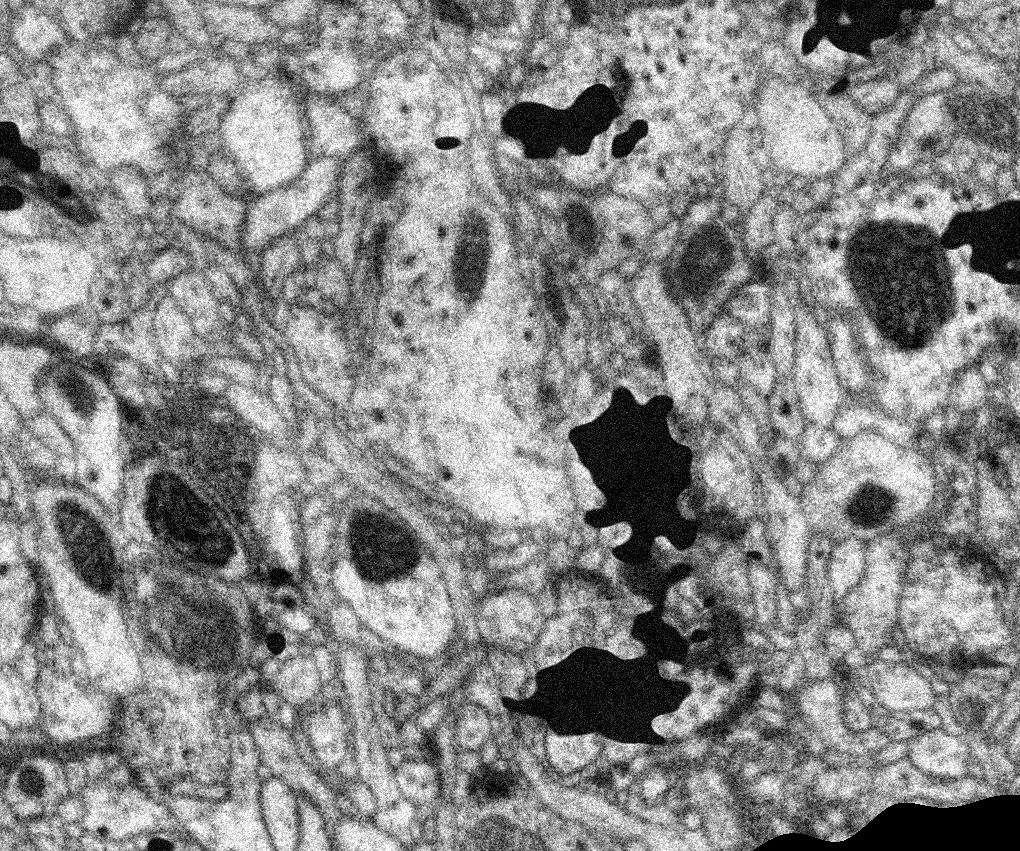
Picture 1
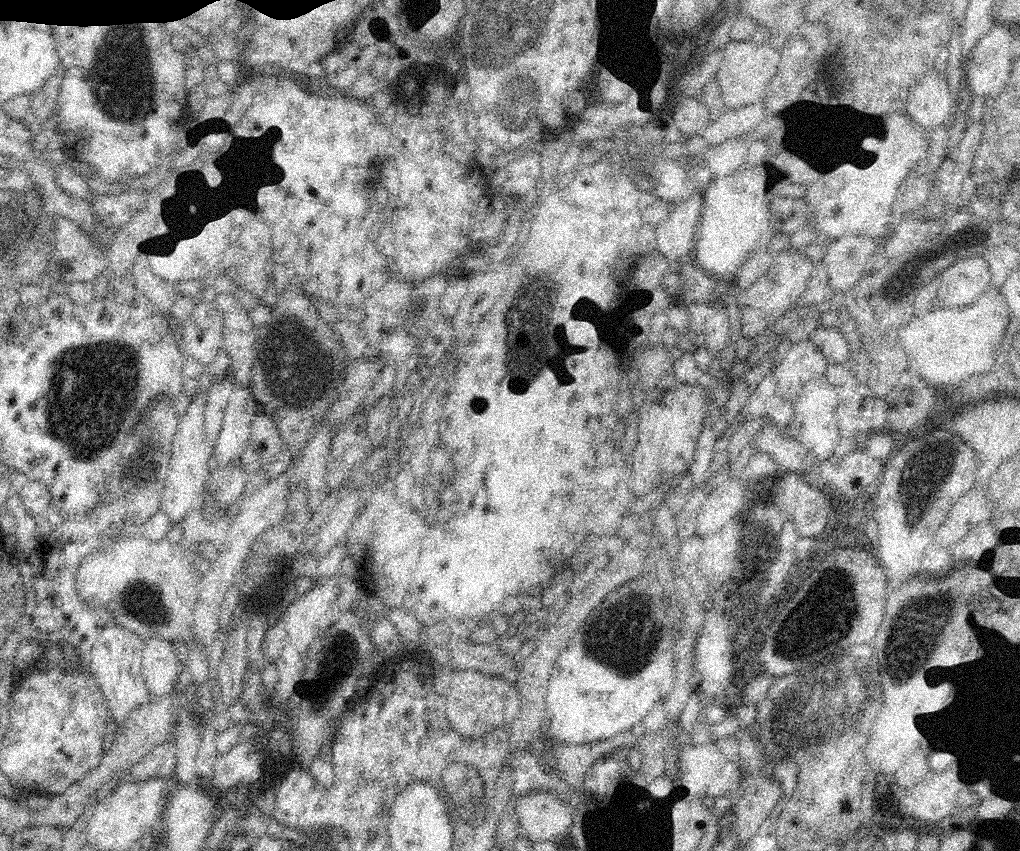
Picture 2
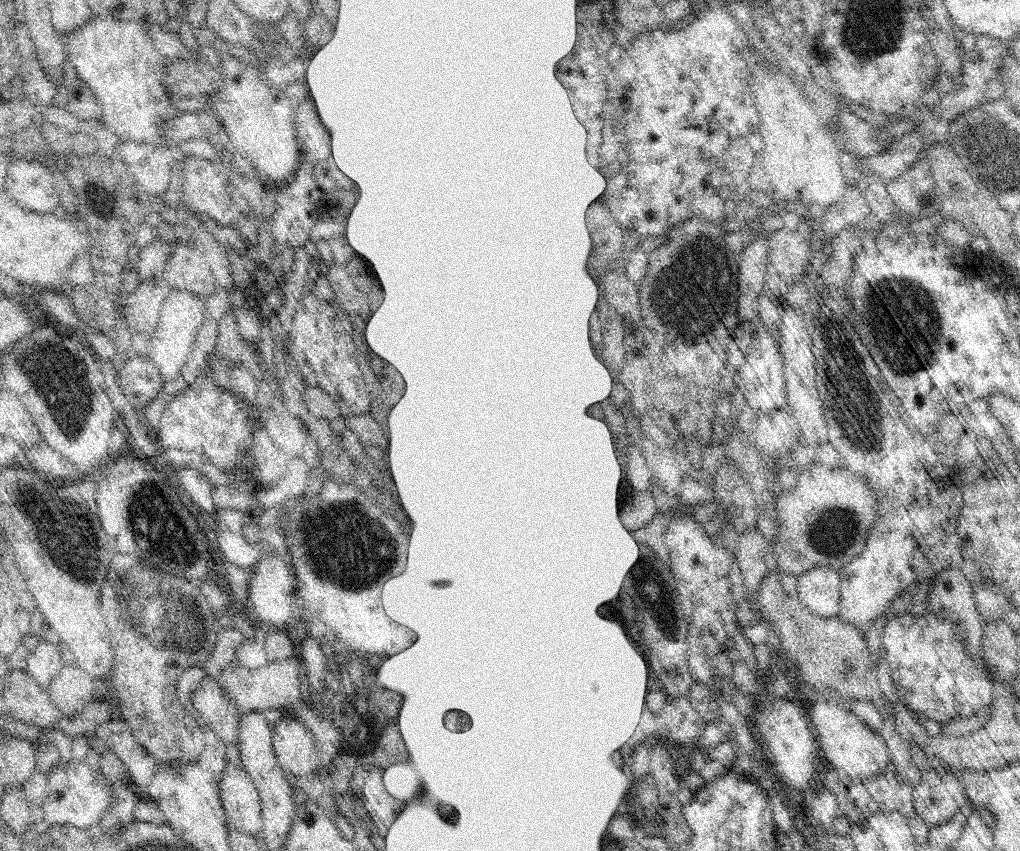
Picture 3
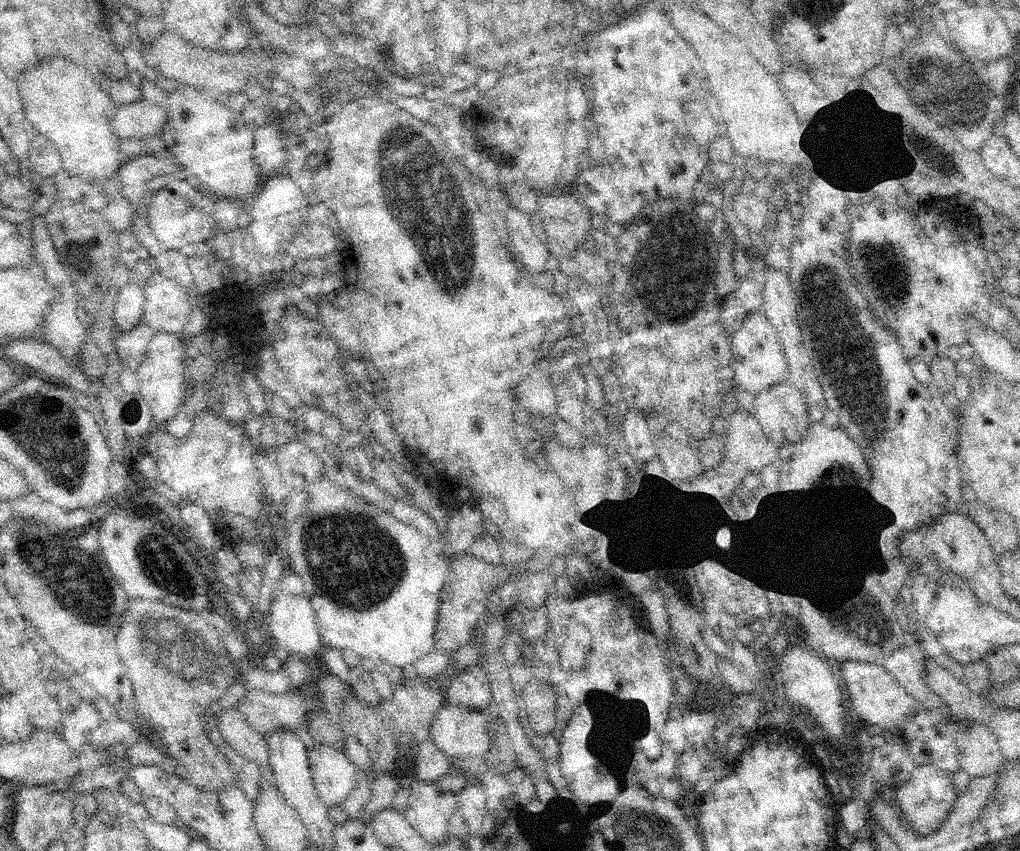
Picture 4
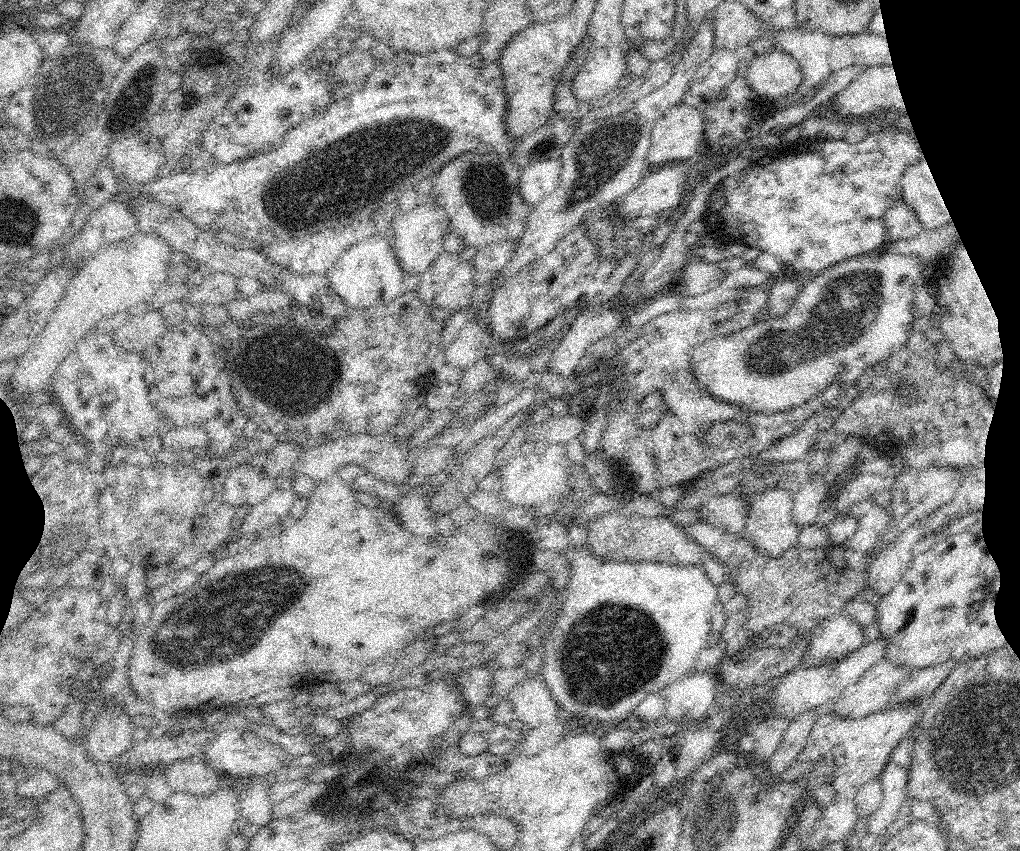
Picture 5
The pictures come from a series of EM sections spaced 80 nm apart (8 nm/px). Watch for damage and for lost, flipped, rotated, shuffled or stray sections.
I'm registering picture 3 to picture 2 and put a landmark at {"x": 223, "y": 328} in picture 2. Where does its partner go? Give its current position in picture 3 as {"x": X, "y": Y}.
{"x": 773, "y": 256}

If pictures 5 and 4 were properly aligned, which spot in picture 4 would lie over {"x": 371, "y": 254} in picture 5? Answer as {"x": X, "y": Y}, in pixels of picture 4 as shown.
{"x": 777, "y": 364}

